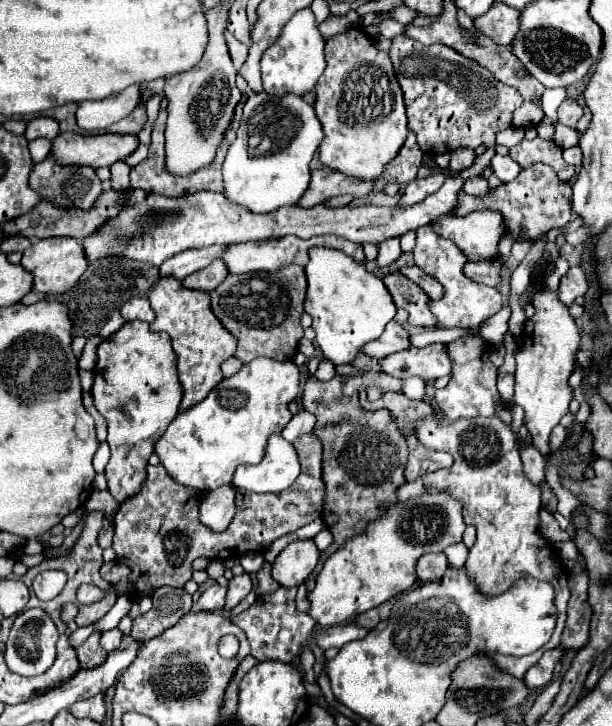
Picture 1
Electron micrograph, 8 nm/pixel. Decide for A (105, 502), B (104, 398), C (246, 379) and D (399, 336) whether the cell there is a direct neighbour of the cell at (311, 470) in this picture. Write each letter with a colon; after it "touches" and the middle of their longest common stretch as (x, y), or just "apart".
A: touches (116, 511)
B: touches (140, 488)
C: touches (178, 482)
D: apart

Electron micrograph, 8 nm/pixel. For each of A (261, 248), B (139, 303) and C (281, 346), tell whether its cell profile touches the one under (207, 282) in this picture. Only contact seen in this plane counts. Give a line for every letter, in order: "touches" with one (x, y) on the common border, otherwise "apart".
A: touches (225, 264)
B: apart
C: touches (219, 284)

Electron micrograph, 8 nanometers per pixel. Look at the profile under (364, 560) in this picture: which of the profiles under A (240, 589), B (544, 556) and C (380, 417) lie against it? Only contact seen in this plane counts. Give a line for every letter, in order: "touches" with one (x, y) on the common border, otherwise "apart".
A: apart
B: touches (440, 491)
C: touches (348, 539)

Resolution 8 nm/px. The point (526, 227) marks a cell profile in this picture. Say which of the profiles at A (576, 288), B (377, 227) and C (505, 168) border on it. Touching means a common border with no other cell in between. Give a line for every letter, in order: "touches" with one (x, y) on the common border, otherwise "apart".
A: apart
B: touches (458, 202)
C: touches (514, 178)

